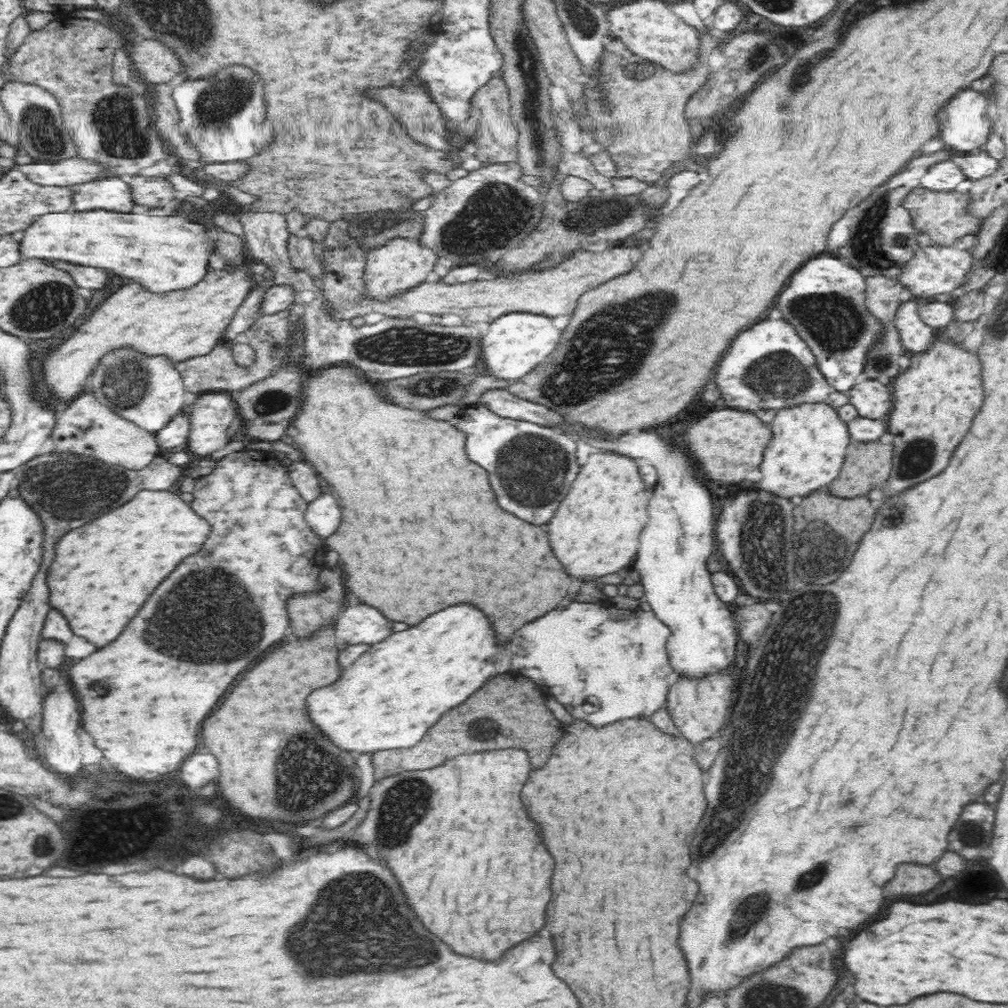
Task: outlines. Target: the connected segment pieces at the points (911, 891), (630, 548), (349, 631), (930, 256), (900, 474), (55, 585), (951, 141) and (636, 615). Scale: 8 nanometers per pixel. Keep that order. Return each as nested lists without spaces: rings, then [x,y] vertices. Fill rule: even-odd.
[[[902,864],[900,872],[896,872],[896,880],[888,884],[888,892],[894,898],[902,896],[918,896],[924,892],[934,890],[940,884],[940,876],[926,866],[912,866],[912,864]]]
[[[614,452],[590,454],[568,487],[568,493],[560,500],[556,512],[542,526],[548,532],[554,556],[566,566],[570,574],[582,578],[601,578],[617,572],[622,567],[632,566],[639,545],[640,531],[647,523],[647,500],[650,497],[651,491],[638,476],[632,458]]]
[[[348,604],[334,625],[339,640],[352,643],[374,644],[390,636],[392,622],[369,604]]]
[[[941,245],[919,247],[916,250],[916,257],[908,262],[897,280],[909,289],[915,298],[934,297],[939,294],[950,295],[960,289],[960,284],[964,284],[973,264],[973,256],[968,250],[964,251],[954,246],[945,247]]]
[[[936,334],[928,348],[919,353],[909,352],[908,356],[910,366],[904,372],[898,373],[890,384],[893,407],[886,421],[889,426],[887,432],[893,436],[893,465],[886,486],[883,488],[884,496],[896,494],[902,488],[918,484],[920,480],[926,480],[936,472],[940,472],[948,456],[952,454],[952,450],[968,430],[972,416],[976,416],[976,410],[984,400],[978,354],[972,354],[962,344]]]
[[[156,490],[138,491],[136,498],[132,498],[128,504],[122,504],[120,508],[104,514],[102,518],[80,526],[80,546],[76,548],[76,554],[68,554],[68,558],[76,558],[80,562],[52,562],[52,568],[48,570],[48,586],[50,586],[50,600],[52,606],[62,610],[66,620],[72,626],[74,634],[84,636],[98,648],[106,642],[112,642],[116,636],[120,636],[120,630],[130,622],[130,618],[140,610],[140,606],[148,600],[148,596],[156,590],[156,586],[166,580],[166,576],[188,556],[194,552],[200,552],[208,534],[210,524],[200,518],[188,502],[184,502],[174,492],[156,492]]]
[[[993,82],[987,91],[962,90],[956,98],[952,98],[946,105],[947,118],[940,124],[940,134],[938,134],[943,143],[942,149],[966,154],[970,150],[984,146],[988,136],[997,127],[995,101],[996,89],[993,88]]]
[[[572,602],[560,610],[550,610],[538,620],[528,622],[516,630],[506,648],[512,654],[512,668],[532,678],[544,694],[554,696],[574,718],[586,720],[594,726],[604,726],[620,718],[648,716],[656,708],[666,707],[665,698],[669,686],[677,679],[668,657],[667,642],[670,634],[670,629],[654,611],[618,610],[615,607],[605,607],[602,602]],[[586,700],[596,702],[600,708],[580,708],[586,704]]]

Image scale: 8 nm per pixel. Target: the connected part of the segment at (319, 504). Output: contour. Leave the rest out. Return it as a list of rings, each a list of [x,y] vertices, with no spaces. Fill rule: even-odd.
[[[320,494],[318,498],[314,498],[314,502],[310,502],[304,510],[306,522],[320,534],[320,536],[328,536],[336,524],[338,524],[338,504],[330,494]]]

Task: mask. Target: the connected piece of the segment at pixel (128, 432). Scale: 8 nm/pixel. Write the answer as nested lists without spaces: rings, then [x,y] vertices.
[[[81,392],[74,397],[64,410],[56,413],[56,424],[50,439],[54,440],[54,451],[74,452],[96,456],[106,463],[118,464],[132,470],[141,469],[149,464],[153,456],[158,455],[155,435],[133,422],[118,416],[110,408],[100,404],[88,392]]]

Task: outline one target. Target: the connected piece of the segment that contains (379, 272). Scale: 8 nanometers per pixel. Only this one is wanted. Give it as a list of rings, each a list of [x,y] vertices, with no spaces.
[[[406,237],[389,238],[382,246],[366,250],[365,260],[364,280],[370,296],[376,300],[406,292],[408,288],[424,282],[424,279],[433,276],[433,268],[440,261],[436,251],[420,243],[420,238],[413,240]]]

